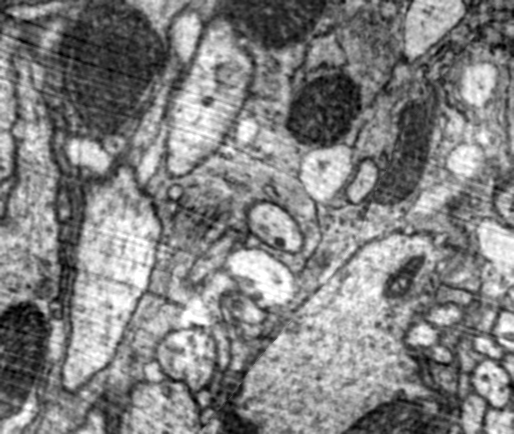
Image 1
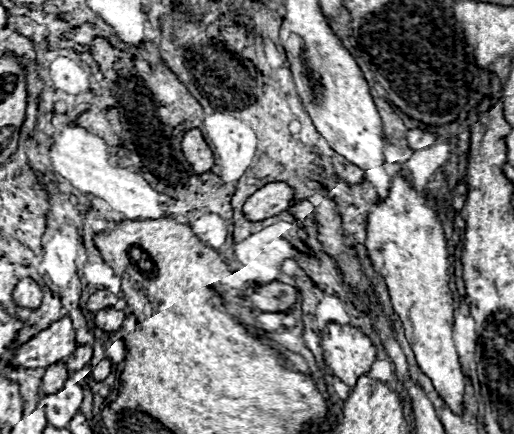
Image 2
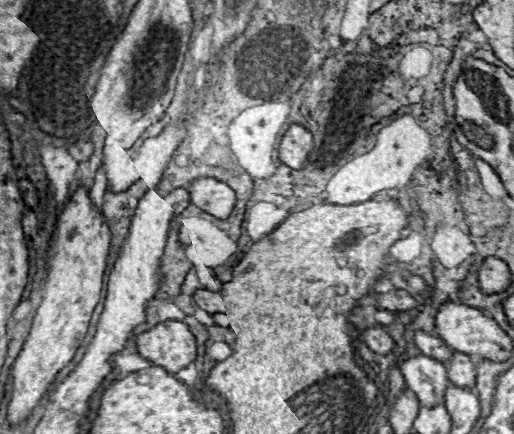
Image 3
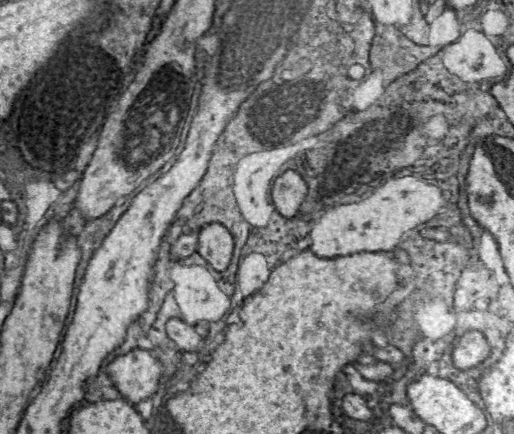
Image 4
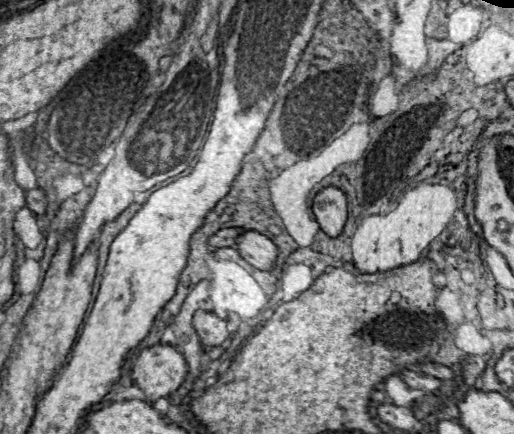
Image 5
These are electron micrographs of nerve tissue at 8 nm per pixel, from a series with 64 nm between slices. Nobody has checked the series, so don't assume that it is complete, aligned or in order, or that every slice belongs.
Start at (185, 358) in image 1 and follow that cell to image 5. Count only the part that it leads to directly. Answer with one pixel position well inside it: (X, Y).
(160, 371)

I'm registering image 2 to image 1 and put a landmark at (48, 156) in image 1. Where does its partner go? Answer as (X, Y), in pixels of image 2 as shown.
(479, 150)

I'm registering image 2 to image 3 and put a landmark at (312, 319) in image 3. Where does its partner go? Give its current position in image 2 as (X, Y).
(146, 355)

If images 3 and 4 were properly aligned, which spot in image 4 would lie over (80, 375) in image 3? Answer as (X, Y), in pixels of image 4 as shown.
(48, 394)

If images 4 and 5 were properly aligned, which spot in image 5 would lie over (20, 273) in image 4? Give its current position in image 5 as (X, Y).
(37, 267)

